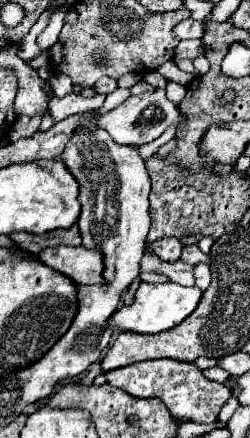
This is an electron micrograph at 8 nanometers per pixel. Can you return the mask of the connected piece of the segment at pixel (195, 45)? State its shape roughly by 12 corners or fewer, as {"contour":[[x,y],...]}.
{"contour":[[201,39],[182,40],[174,59],[194,60],[204,53]]}

